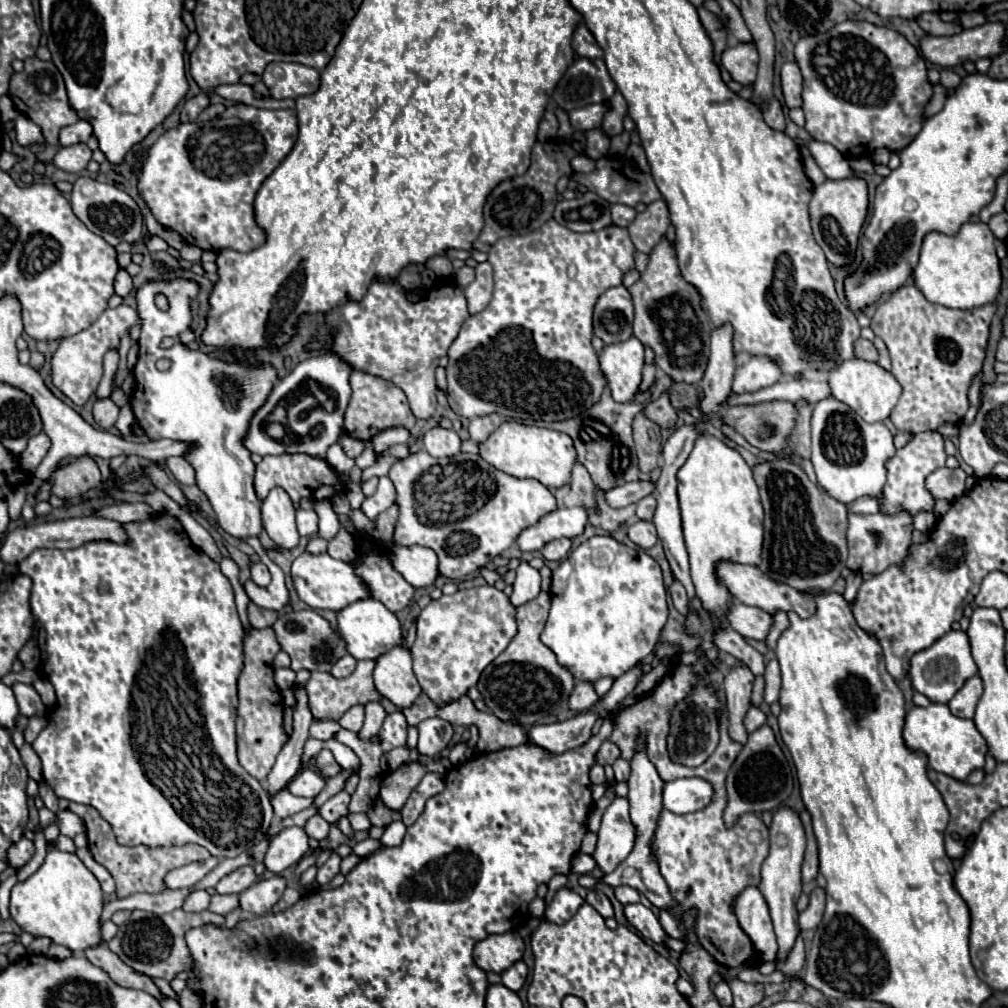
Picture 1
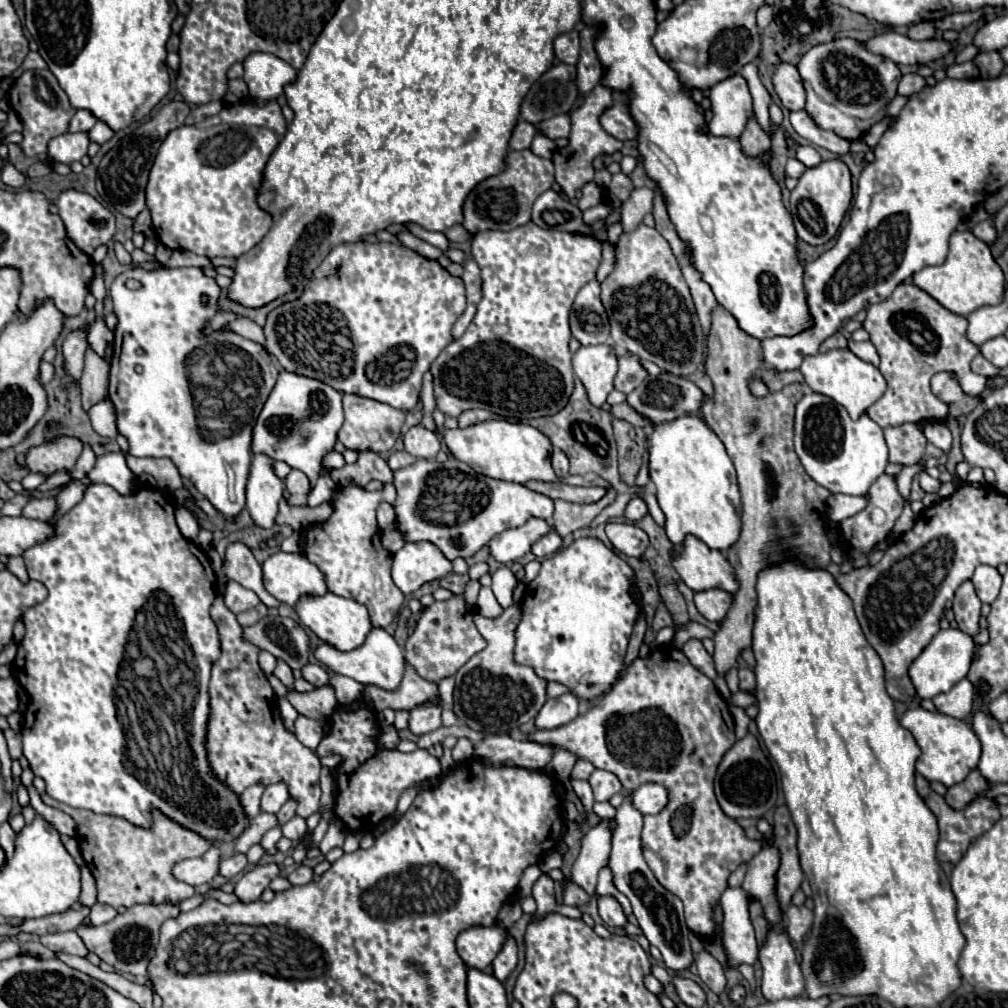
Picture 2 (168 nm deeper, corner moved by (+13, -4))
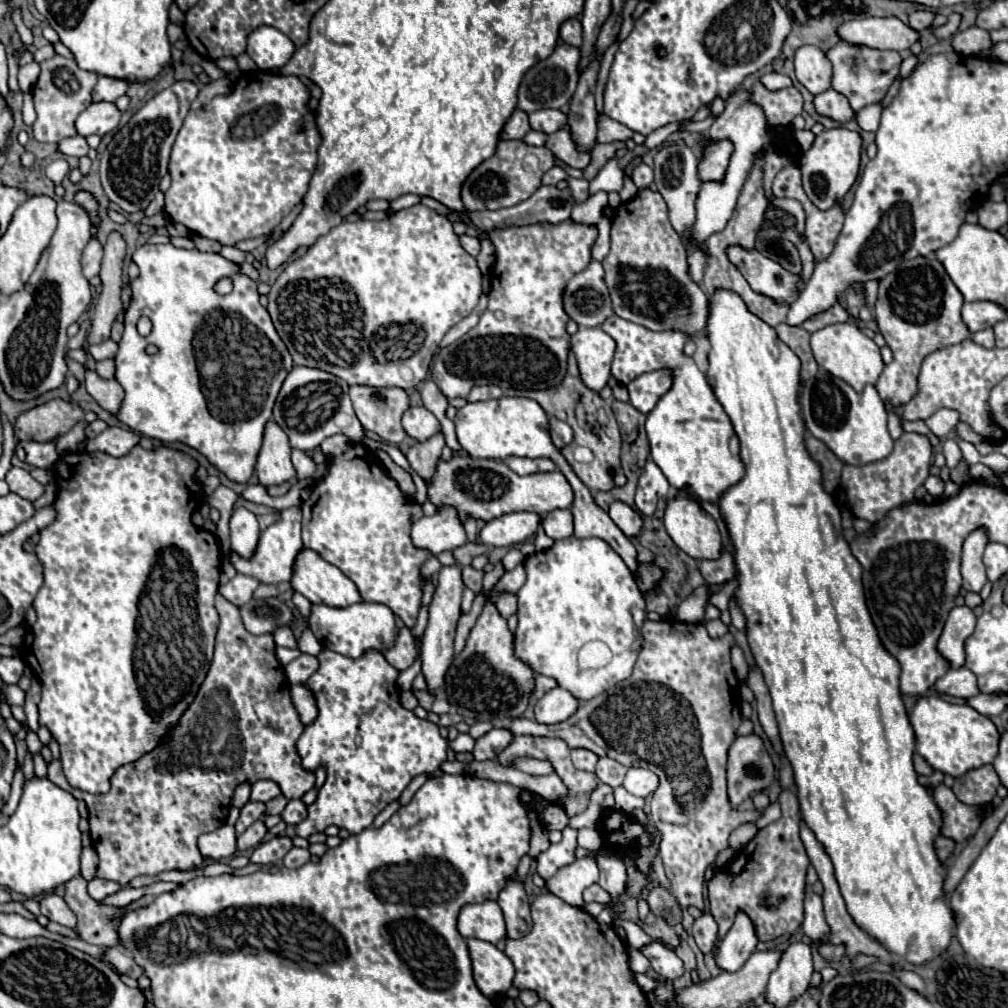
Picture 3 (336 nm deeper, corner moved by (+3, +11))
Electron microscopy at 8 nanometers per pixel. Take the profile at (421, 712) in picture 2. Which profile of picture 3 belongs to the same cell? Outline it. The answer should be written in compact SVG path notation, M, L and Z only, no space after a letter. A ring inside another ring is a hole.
M442 567L440 575L438 575L438 585L436 585L436 593L434 599L430 603L430 619L428 619L428 627L424 631L422 637L422 645L420 645L420 659L422 659L422 675L428 683L428 691L432 695L438 695L444 689L444 673L448 671L448 665L452 663L452 645L454 645L454 633L456 633L456 623L462 615L460 611L460 597L462 597L462 577L460 577L460 567Z

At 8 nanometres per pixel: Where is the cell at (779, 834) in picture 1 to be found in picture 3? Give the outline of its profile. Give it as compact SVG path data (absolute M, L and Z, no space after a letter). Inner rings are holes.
M802 941L790 943L782 951L776 971L770 975L766 1001L774 1003L776 1007L788 1005L792 999L800 997L806 991L812 973L814 973L812 949Z

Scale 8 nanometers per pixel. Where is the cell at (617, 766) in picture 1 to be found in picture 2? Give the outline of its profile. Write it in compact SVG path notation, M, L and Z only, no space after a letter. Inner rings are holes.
M594 770L592 776L588 778L588 784L592 786L596 802L608 802L614 794L622 792L620 780L612 772L606 772L606 770Z

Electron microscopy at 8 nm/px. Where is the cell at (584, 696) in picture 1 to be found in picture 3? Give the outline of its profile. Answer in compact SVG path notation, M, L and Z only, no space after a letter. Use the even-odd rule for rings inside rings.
M556 687L538 699L538 703L534 707L536 721L546 723L546 725L566 721L570 715L576 713L578 705L580 705L580 701L576 697L572 697L572 693Z

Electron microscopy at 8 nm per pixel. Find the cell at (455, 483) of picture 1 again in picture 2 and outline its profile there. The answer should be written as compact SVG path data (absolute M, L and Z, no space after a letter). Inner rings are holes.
M448 458L444 464L418 460L394 472L394 486L398 490L394 510L406 542L434 542L448 560L472 556L498 532L522 526L528 518L550 522L554 514L554 502L548 496L532 492L522 484L482 478L456 458Z

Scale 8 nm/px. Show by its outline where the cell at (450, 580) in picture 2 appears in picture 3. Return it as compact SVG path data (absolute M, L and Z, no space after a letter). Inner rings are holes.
M466 543L466 545L458 547L458 549L454 549L452 553L454 553L456 563L458 563L460 567L466 567L466 565L472 563L472 559L474 559L476 555L486 555L486 553L488 553L488 547L484 547L482 543Z

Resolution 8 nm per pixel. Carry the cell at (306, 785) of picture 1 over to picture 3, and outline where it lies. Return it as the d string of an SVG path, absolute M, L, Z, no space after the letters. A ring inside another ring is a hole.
M264 779L264 781L256 781L254 785L252 785L252 795L250 795L250 799L252 801L270 801L270 799L274 799L274 797L278 797L280 795L280 787L276 785L276 781L268 781L268 779Z

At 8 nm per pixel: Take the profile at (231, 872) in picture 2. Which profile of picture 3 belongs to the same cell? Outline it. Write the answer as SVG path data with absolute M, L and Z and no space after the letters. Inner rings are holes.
M256 821L252 823L242 835L238 835L238 851L248 851L248 849L254 849L262 843L266 835L266 827L262 821Z

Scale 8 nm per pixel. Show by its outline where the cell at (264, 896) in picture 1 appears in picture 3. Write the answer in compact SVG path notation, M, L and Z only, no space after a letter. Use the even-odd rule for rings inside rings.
M282 835L282 837L274 837L270 841L260 843L252 855L250 855L250 863L256 865L276 865L284 859L284 855L292 849L292 839Z

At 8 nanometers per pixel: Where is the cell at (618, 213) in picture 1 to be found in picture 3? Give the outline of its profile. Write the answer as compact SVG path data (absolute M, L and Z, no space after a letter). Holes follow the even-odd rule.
M604 191L588 197L584 203L578 203L572 209L572 219L578 223L592 223L596 225L602 215L604 215L604 207L608 205L608 195Z

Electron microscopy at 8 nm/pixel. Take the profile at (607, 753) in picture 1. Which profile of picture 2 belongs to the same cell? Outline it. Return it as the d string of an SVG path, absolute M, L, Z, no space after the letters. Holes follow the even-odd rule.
M576 760L574 768L572 768L572 778L576 778L576 780L588 780L592 772L594 772L594 766L590 762Z

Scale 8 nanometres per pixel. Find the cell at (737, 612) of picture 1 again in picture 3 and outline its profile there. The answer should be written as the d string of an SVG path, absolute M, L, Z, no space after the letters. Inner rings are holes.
M726 551L716 561L700 561L698 569L700 569L702 577L706 579L706 583L710 583L710 585L724 585L726 581L734 579L734 573L736 573L734 559Z

